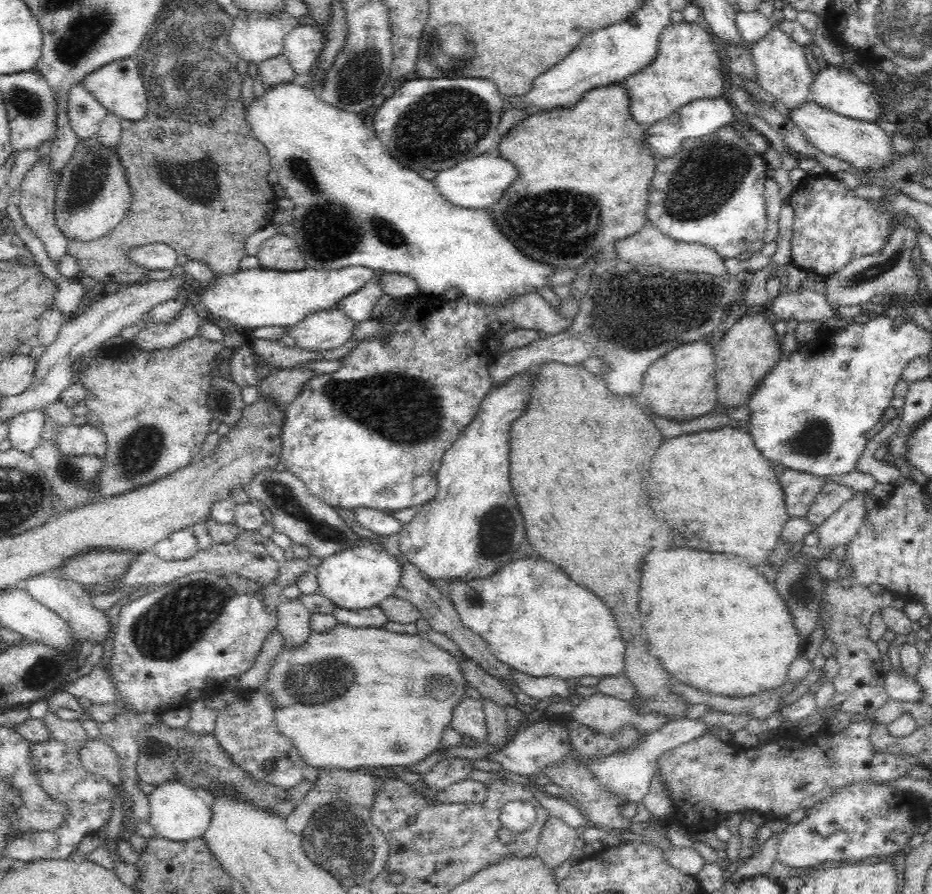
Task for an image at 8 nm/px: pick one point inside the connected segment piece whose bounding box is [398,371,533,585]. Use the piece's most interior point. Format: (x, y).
(472, 527)

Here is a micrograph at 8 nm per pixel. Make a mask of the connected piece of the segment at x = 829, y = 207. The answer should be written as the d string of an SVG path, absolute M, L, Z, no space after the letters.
M824 173L824 176L813 178L810 176L805 182L798 185L789 195L788 203L794 209L791 259L805 271L812 271L823 277L836 274L853 258L872 256L876 254L886 242L892 216L889 212L880 212L877 206L885 201L885 197L878 200L863 199L853 195L844 183L841 183L833 174Z

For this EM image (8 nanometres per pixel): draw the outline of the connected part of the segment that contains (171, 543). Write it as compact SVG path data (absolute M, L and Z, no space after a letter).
M187 526L184 530L176 531L164 540L160 540L153 546L151 551L162 560L182 561L192 558L198 552L197 538L194 535L193 527Z

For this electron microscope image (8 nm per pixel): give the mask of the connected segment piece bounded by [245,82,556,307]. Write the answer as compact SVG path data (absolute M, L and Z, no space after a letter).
M274 85L262 98L253 98L245 108L245 117L252 135L267 148L269 163L278 176L278 194L294 202L294 233L289 235L297 242L308 267L334 270L365 266L386 274L404 274L417 282L424 297L439 298L444 291L454 288L468 301L492 307L505 306L524 292L537 293L550 287L550 276L556 267L538 262L516 248L498 230L490 210L465 209L448 202L431 180L392 157L358 114L326 104L318 92L304 85Z

